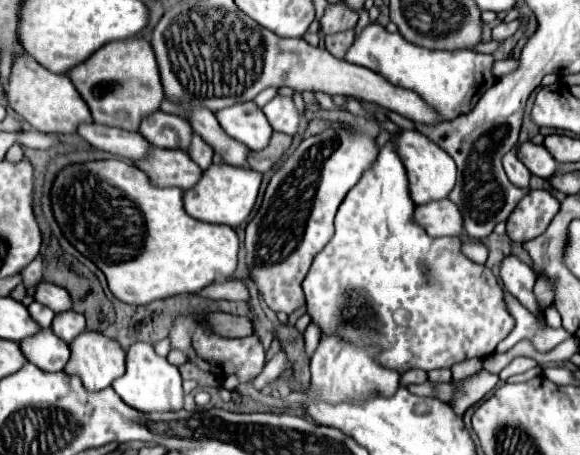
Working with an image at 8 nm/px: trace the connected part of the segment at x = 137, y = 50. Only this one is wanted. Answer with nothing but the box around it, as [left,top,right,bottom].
[69,38,163,130]

